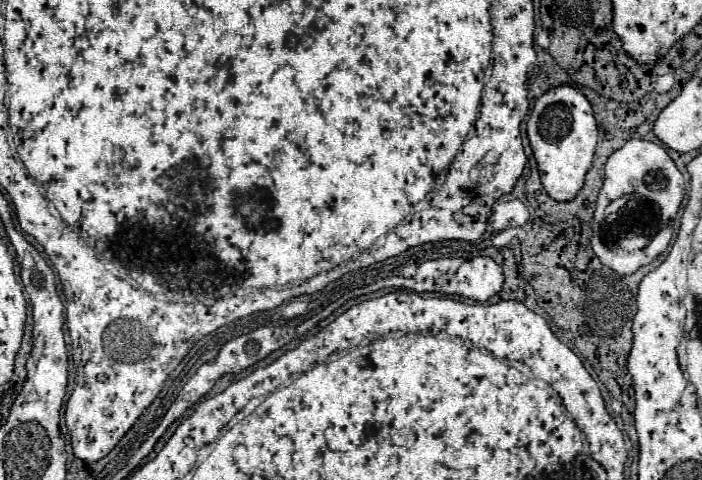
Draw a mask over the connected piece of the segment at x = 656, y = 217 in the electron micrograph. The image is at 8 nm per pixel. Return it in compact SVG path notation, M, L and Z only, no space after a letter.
M638 138L616 150L604 170L606 176L596 202L590 244L604 266L626 276L650 264L668 248L672 236L668 226L684 198L684 176L664 146Z

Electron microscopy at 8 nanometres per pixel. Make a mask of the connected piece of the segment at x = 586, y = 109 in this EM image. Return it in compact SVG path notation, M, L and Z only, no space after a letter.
M566 84L540 96L528 120L528 138L538 162L542 186L548 196L558 202L572 200L584 186L584 178L592 166L598 139L598 125L584 94Z

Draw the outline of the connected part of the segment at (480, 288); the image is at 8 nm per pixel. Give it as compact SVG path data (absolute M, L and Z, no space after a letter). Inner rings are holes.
M478 256L478 258L440 258L436 260L428 260L422 262L416 270L416 274L412 278L402 278L402 276L394 276L394 278L384 278L380 280L380 288L408 288L414 292L440 292L440 294L456 294L456 296L464 296L476 302L486 302L490 296L498 294L502 290L504 284L504 274L502 268L486 256Z

